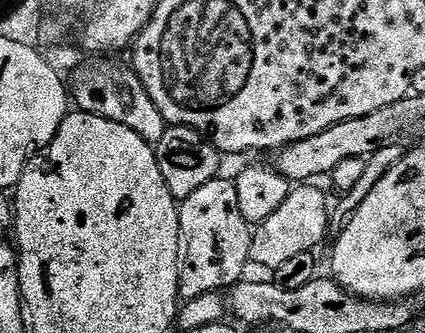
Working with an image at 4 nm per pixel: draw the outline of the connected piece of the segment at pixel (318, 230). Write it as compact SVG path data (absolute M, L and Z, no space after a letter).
M314 186L291 187L288 198L284 198L280 210L272 214L264 223L253 229L250 238L250 259L262 268L273 270L284 266L291 258L314 252L317 244L326 236L330 228L330 208L326 205L326 196Z

